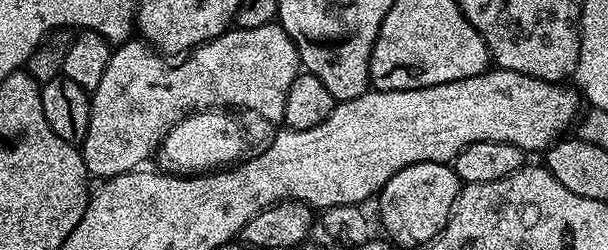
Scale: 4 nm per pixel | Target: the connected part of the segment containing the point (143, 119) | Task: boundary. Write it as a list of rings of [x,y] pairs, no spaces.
[[[278,23],[271,25],[263,25],[262,27],[250,27],[249,29],[229,28],[227,33],[223,33],[221,37],[216,37],[212,41],[205,41],[203,45],[196,46],[191,50],[177,65],[168,65],[169,58],[161,55],[153,46],[149,45],[143,39],[128,39],[123,43],[117,44],[113,48],[110,55],[110,63],[106,63],[106,72],[102,74],[102,80],[98,83],[96,89],[91,90],[90,100],[90,127],[86,131],[82,142],[82,152],[84,155],[84,166],[87,167],[89,174],[93,178],[107,179],[109,177],[117,177],[123,173],[131,173],[139,170],[140,165],[148,156],[155,154],[159,150],[167,133],[174,128],[184,117],[193,114],[199,110],[215,110],[217,107],[232,107],[228,105],[237,105],[236,109],[247,111],[248,113],[257,113],[265,116],[266,119],[275,123],[283,122],[284,112],[286,111],[286,95],[290,91],[290,83],[294,83],[294,79],[299,77],[302,72],[300,64],[300,56],[294,47],[294,43],[290,39],[290,35],[286,35],[286,31]]]

